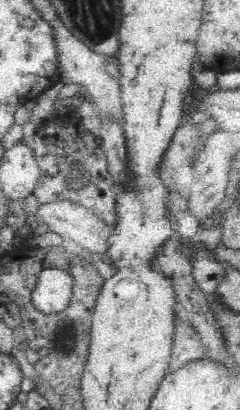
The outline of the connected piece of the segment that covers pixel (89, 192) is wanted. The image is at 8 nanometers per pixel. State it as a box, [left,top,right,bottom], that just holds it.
[20,104,115,226]

